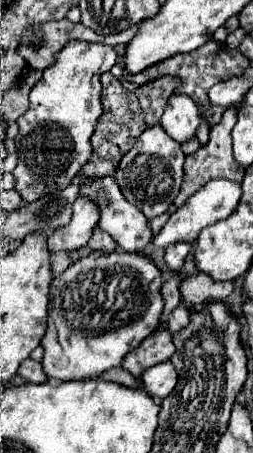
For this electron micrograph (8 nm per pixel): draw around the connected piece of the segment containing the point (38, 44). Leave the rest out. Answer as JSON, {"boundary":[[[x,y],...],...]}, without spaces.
{"boundary":[[[54,20],[54,22],[42,22],[26,28],[26,34],[22,34],[22,42],[18,46],[18,54],[28,62],[28,66],[36,70],[44,70],[54,64],[54,56],[70,42],[70,40],[86,40],[86,42],[106,42],[106,45],[115,46],[122,43],[128,43],[138,31],[138,25],[132,25],[122,32],[108,36],[98,36],[94,30],[86,28],[84,24],[72,24],[70,20]]]}

